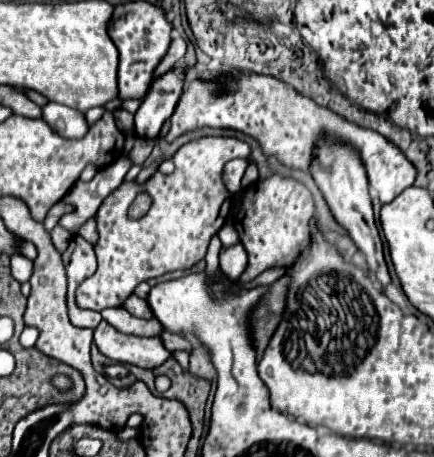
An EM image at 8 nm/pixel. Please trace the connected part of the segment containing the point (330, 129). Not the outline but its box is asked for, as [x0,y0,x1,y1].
[166,70,416,204]

